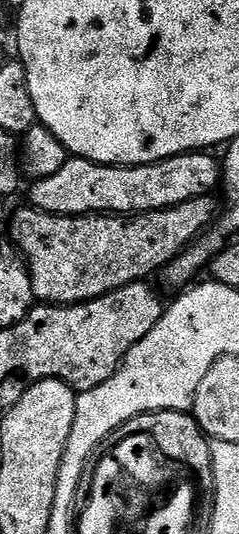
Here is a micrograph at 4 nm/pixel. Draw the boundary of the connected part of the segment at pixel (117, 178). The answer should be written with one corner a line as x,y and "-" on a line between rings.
190,151
160,163
143,163
140,167
107,167
89,159
69,158
53,176
35,180
31,185
31,206
51,215
94,215
111,213
127,217
133,213
161,211
182,205
203,195
212,195
222,183
222,163
212,153

